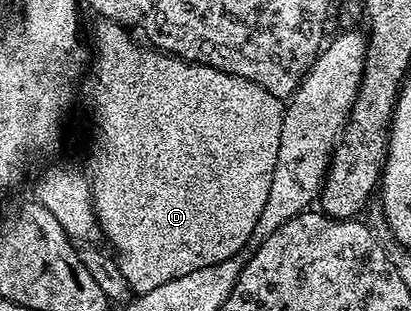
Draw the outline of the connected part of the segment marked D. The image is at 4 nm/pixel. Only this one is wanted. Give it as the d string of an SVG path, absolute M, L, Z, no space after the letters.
M102 22L102 25L100 25L100 26L99 26L99 28L98 28L98 61L96 61L96 62L95 62L95 64L94 64L94 76L92 76L92 83L93 83L93 84L95 84L95 86L97 86L97 88L98 88L98 116L99 116L99 118L100 118L100 120L99 120L99 121L98 121L98 123L97 123L97 134L98 134L98 135L99 135L99 136L100 136L100 151L98 151L98 165L97 165L97 166L96 166L96 175L98 175L98 196L97 196L97 198L95 198L95 199L94 199L94 201L93 201L93 204L94 204L94 213L95 213L95 215L97 215L97 216L98 216L98 221L99 221L99 223L100 223L100 224L101 224L101 225L102 225L102 235L103 235L103 237L105 237L105 239L106 239L106 240L107 240L107 241L108 241L108 242L109 242L109 239L110 239L110 244L111 244L111 246L112 246L112 247L114 247L114 248L115 248L115 250L116 250L116 251L118 251L118 256L119 256L119 260L118 260L118 268L119 268L119 270L120 270L120 271L122 271L122 276L123 276L123 278L124 278L124 279L126 279L126 284L127 284L127 286L128 286L128 287L130 287L130 288L131 288L131 290L132 290L132 291L131 291L131 293L134 293L134 294L141 294L141 293L144 293L144 292L147 292L147 291L148 291L148 290L156 290L156 286L164 286L164 282L172 282L172 278L184 278L184 274L192 274L192 270L204 270L204 266L216 266L216 262L224 262L224 261L225 261L225 260L227 260L227 259L228 259L228 258L232 258L232 257L233 257L233 256L237 256L237 255L239 255L239 253L241 253L241 252L242 252L242 251L243 251L243 250L242 250L242 249L241 249L241 248L242 248L242 247L244 247L244 246L245 246L245 247L247 247L247 245L249 245L249 244L250 244L250 235L251 235L251 234L252 234L252 230L253 230L253 229L254 229L254 227L255 227L255 226L256 226L256 221L257 221L257 220L258 220L258 219L259 219L259 218L260 218L260 214L264 214L264 202L268 202L268 190L272 190L272 174L273 174L273 173L274 173L274 167L275 167L275 166L276 166L276 154L277 154L277 153L278 153L278 151L279 151L279 150L280 150L280 130L281 130L281 129L282 129L282 113L283 113L283 111L284 111L284 104L283 104L283 101L281 101L281 100L278 100L278 99L276 99L276 98L275 98L275 97L274 97L274 96L273 96L273 95L272 95L272 94L268 94L268 90L264 90L264 86L260 86L260 85L259 85L259 84L257 84L257 83L256 83L256 82L252 82L252 81L251 81L251 80L245 80L245 79L244 79L244 78L240 78L240 77L239 77L239 76L233 76L233 75L232 75L232 74L228 74L228 73L227 73L227 72L221 72L221 71L220 71L220 70L216 70L216 69L215 69L215 68L213 68L213 67L212 67L212 66L208 66L208 65L207 65L207 64L196 64L196 63L194 63L194 61L193 61L193 60L182 60L182 59L180 59L180 57L178 57L178 56L170 56L170 55L169 55L169 54L168 54L168 53L167 53L167 52L159 52L159 51L157 51L157 50L155 50L155 49L154 49L154 48L153 48L153 47L150 47L150 46L142 46L142 47L146 47L146 48L137 48L137 46L136 46L136 45L134 45L134 40L133 40L133 39L134 39L134 40L135 40L135 37L134 37L134 36L133 36L133 35L131 35L131 33L130 33L130 32L129 32L129 31L127 31L127 29L126 29L126 28L125 28L125 27L123 27L123 25L121 25L121 24L119 24L119 23L117 23L117 22Z

